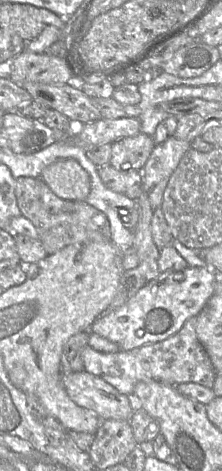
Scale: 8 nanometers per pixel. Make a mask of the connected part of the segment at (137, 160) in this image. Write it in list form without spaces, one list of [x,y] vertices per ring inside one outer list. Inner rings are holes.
[[[143,133],[121,138],[112,143],[109,165],[119,171],[141,171],[155,145],[153,138]]]

